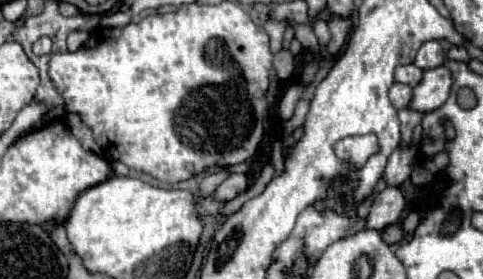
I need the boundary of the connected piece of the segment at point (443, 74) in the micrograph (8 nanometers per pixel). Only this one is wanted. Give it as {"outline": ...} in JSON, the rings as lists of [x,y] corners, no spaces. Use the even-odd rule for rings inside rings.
{"outline":[[[445,65],[425,71],[421,83],[413,87],[413,101],[409,107],[423,113],[439,109],[447,101],[451,85],[453,85],[453,75]]]}

